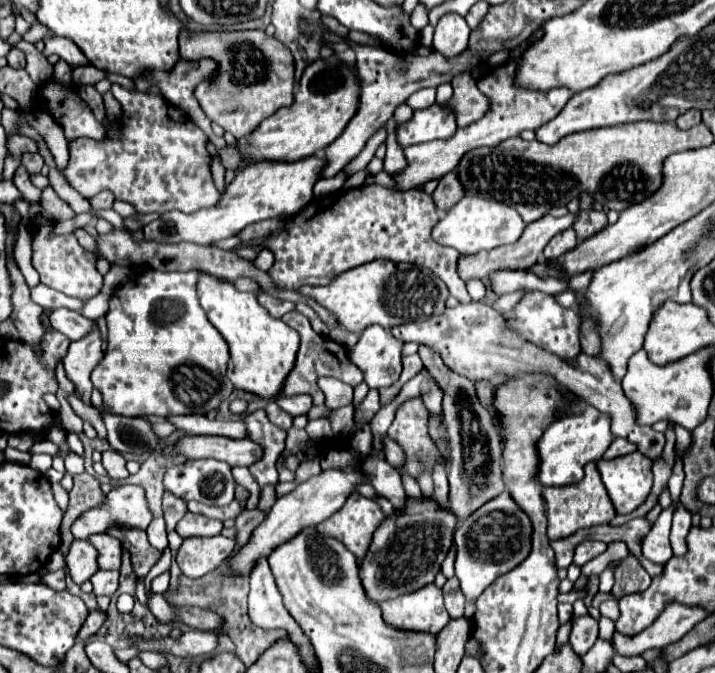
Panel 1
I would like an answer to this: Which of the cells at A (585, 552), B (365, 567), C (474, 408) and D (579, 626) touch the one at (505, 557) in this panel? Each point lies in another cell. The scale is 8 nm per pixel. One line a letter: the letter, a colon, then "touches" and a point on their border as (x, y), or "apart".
A: apart
B: touches (453, 535)
C: touches (481, 505)
D: apart

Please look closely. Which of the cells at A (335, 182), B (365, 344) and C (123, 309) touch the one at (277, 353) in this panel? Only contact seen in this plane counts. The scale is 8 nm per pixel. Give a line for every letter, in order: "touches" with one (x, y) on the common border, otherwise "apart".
A: apart
B: apart
C: touches (216, 329)

